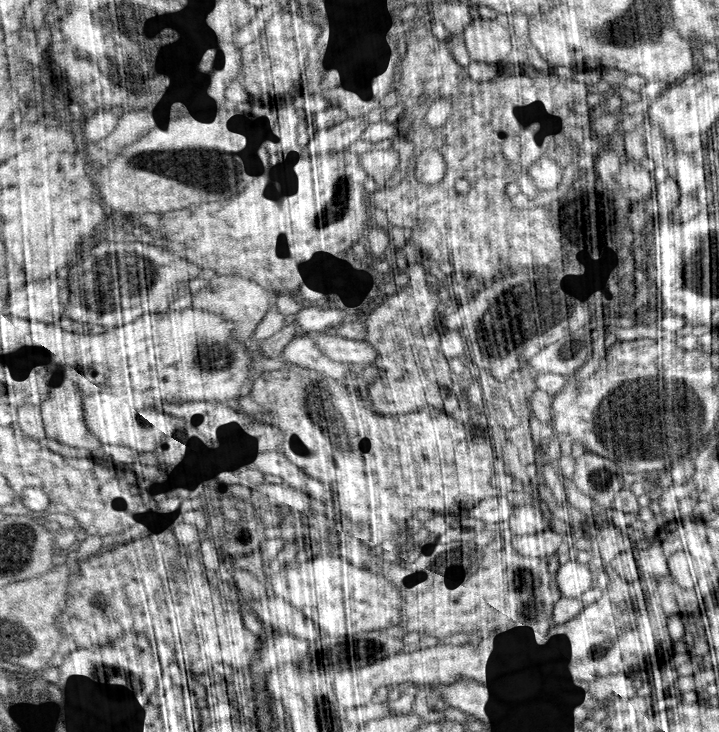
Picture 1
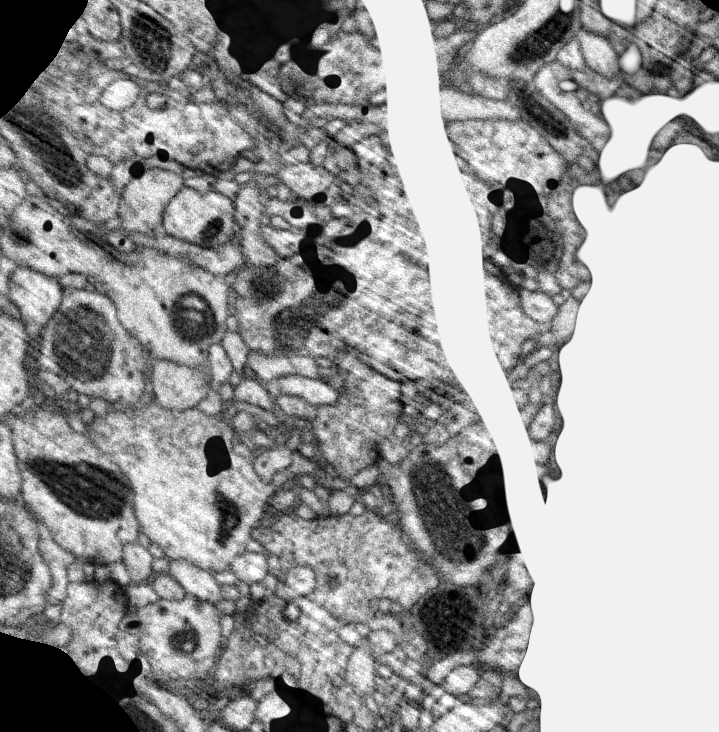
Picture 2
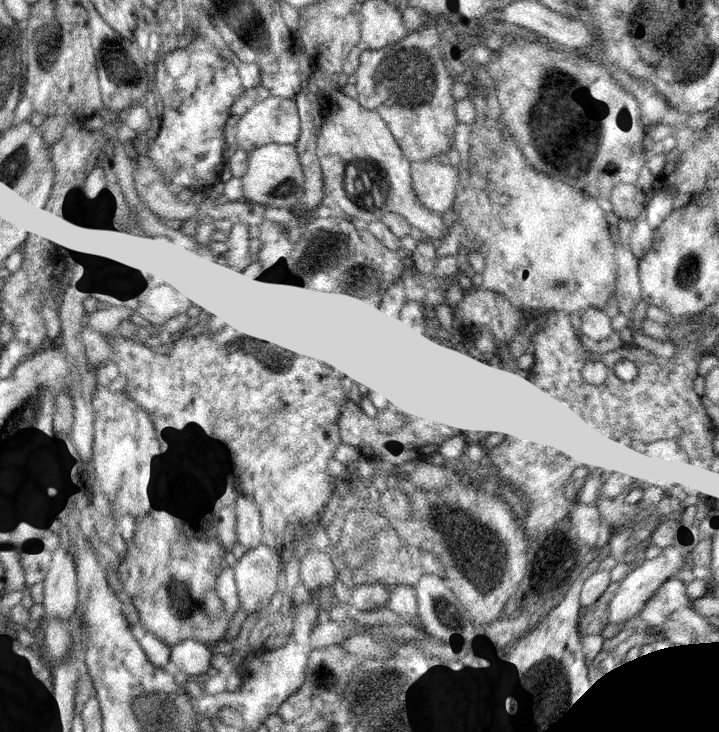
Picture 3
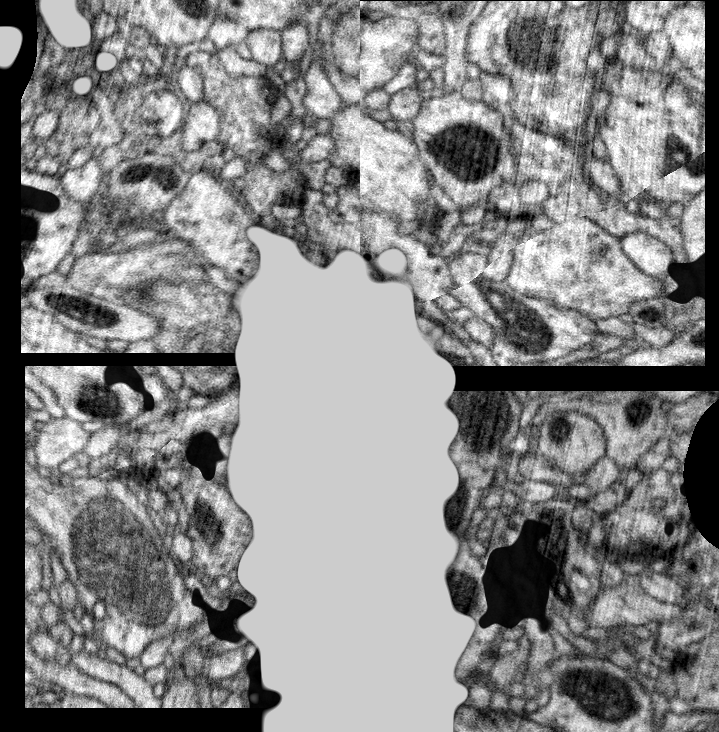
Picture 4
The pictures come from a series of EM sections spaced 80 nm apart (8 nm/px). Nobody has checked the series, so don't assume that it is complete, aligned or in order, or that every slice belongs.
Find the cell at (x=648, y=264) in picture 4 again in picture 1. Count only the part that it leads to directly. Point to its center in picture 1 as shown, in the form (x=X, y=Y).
(x=46, y=301)

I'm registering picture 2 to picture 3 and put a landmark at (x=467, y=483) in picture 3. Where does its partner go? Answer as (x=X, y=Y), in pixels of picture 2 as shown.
(x=399, y=500)

